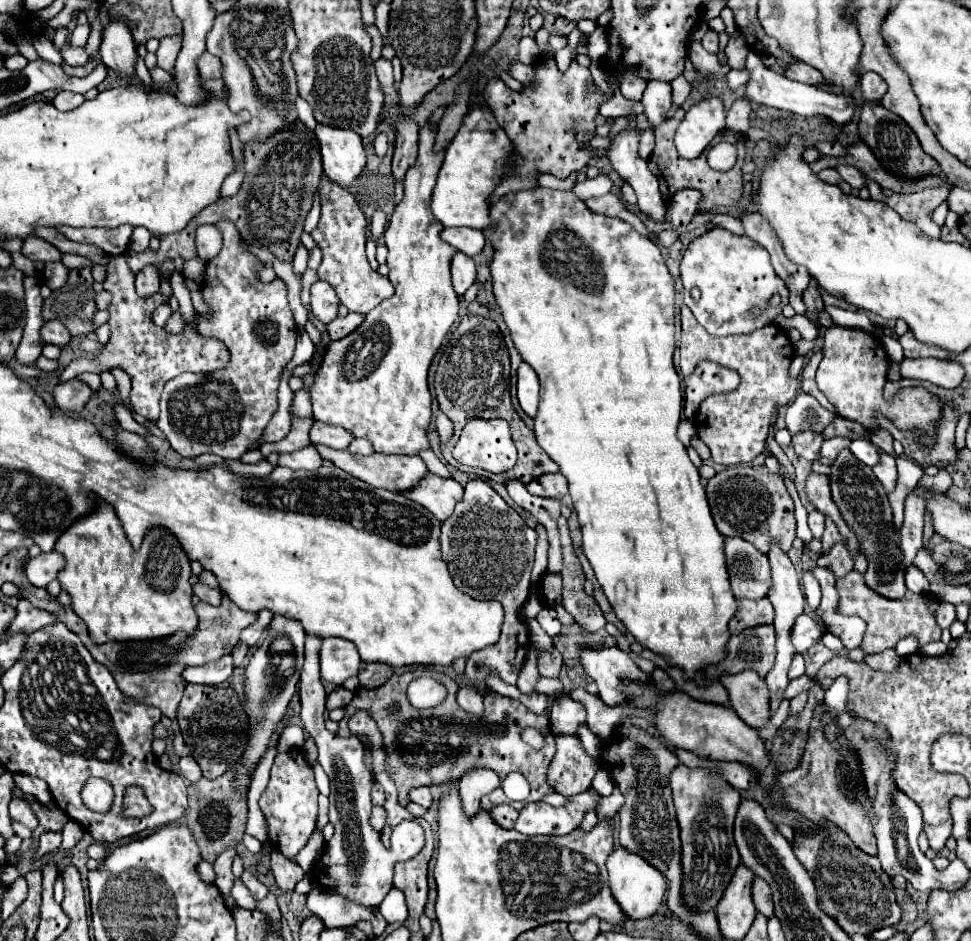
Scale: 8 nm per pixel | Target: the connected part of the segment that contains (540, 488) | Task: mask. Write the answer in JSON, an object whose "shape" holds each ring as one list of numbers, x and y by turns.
{"shape":[[544,474,528,484,528,492,536,496,548,496,548,498,562,498,568,492,568,480,558,474]]}

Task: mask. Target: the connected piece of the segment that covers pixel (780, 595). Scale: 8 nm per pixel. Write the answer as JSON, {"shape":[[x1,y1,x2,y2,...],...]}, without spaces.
{"shape":[[772,544,770,552,768,552,768,560,770,560,770,566,772,566,772,592,770,592,770,602,776,610,776,616,774,616,774,628,776,628,776,664,774,668,768,672,766,676,766,682,768,682,768,688,770,688,770,694,772,694,772,712,776,712,778,704,780,704,780,696,784,692,784,688,788,686,788,668,792,664,792,658,796,656,796,648,792,646,790,642,790,634,792,634,792,628,794,628,794,622,796,618,804,612,804,606,806,606,806,596,802,592,802,586,800,586,800,574,794,570,794,564,790,562,790,558,780,550,778,544]]}

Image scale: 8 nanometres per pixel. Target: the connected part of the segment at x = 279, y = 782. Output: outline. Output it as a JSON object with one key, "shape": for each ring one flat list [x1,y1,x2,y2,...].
{"shape":[[290,750,278,754,270,772,268,788,260,796,260,810,268,826,270,842,274,842,276,848,286,858,296,856,316,830,316,818,318,818,316,798,318,798,318,788,314,782,312,766,304,758,302,750]]}

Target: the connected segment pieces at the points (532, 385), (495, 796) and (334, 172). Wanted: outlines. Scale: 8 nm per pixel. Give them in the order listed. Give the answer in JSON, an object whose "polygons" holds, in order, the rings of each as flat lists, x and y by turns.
{"polygons":[[[522,362,520,368,518,368,518,402,520,402,520,408,530,418,536,418,536,410,538,410,538,376,526,362]],[[496,790,496,792,488,794,488,796,484,796,484,800,482,800,482,808,492,810,494,806,498,806,498,804,508,804,508,802,510,802,510,800,504,796,504,792]],[[318,124,316,136,320,142,324,174,338,186,350,186,366,166,362,138,352,130,328,128]]]}

